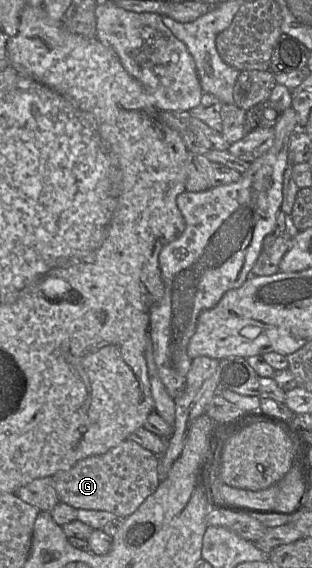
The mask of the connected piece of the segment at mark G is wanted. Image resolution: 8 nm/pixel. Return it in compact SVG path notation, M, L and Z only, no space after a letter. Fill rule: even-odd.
M127 438L106 453L83 458L52 478L60 502L77 510L108 511L118 518L126 518L159 486L159 457Z

